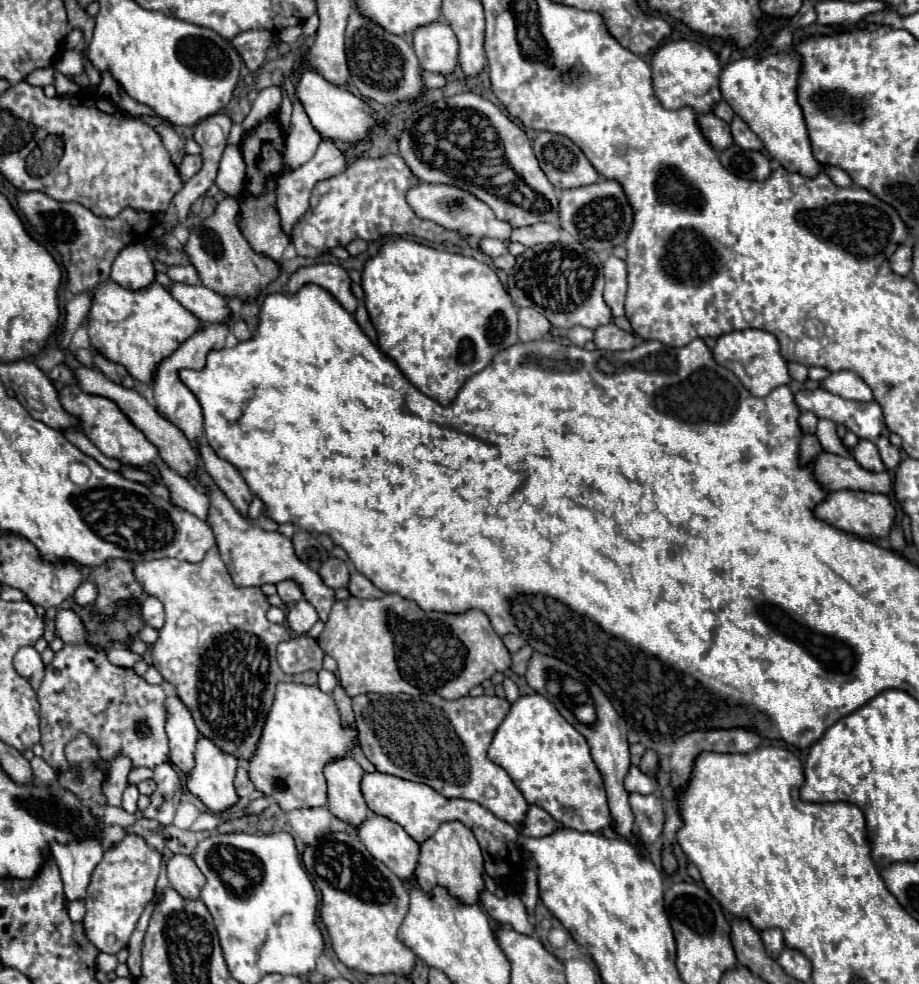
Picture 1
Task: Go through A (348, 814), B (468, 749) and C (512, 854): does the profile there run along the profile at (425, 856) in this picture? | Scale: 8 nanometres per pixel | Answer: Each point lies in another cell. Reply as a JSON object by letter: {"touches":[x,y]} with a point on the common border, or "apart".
{"A":"apart","B":"apart","C":{"touches":[466,828]}}

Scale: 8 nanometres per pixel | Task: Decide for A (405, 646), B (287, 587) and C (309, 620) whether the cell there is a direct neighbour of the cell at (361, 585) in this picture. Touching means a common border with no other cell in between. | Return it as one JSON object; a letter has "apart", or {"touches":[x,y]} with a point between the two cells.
{"A":{"touches":[368,598]},"B":"apart","C":"apart"}

